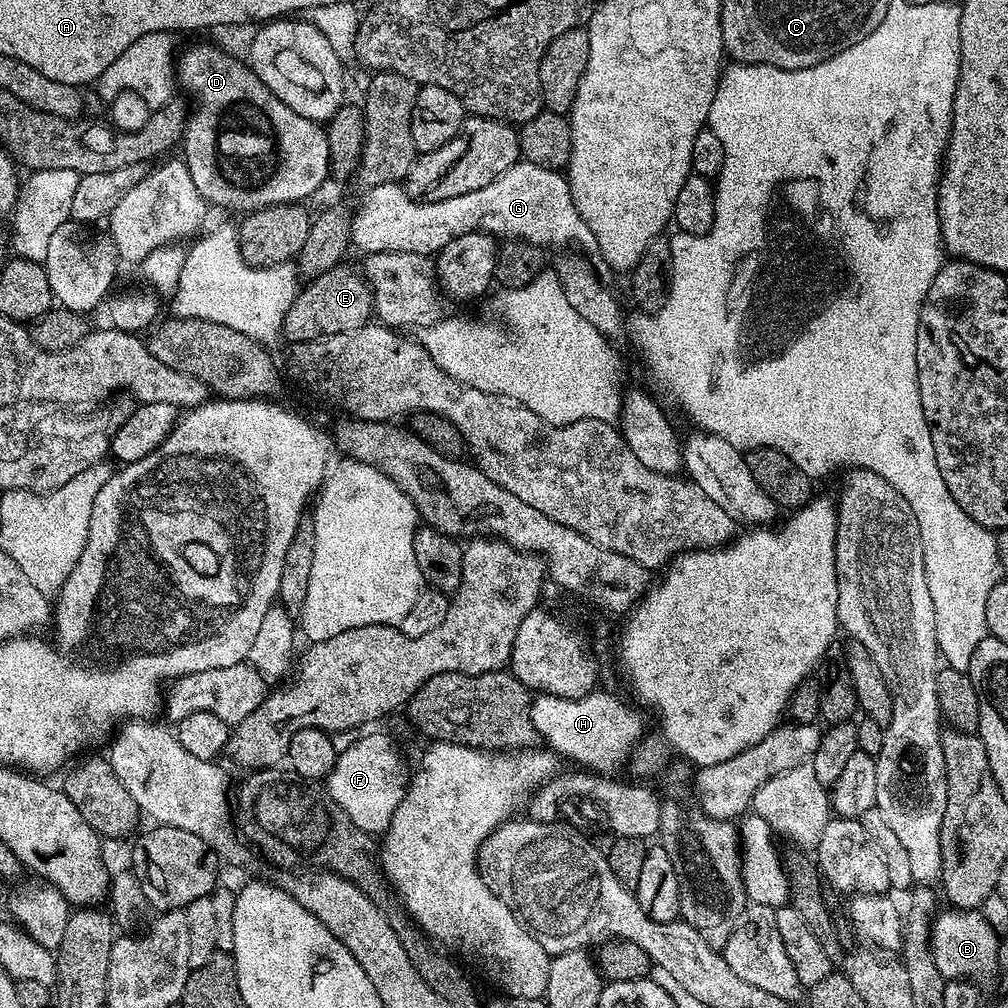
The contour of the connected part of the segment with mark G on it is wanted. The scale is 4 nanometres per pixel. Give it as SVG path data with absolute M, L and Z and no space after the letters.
M523 160L504 170L502 174L482 189L472 190L467 194L454 195L452 198L442 198L438 202L424 202L410 198L400 184L379 184L371 189L364 200L364 208L355 209L354 227L350 237L350 244L360 254L370 252L409 252L432 256L443 250L448 242L454 242L463 234L484 232L497 238L529 241L543 248L550 246L566 246L574 244L578 249L595 255L597 253L597 239L582 221L578 210L573 206L573 195L567 177L561 172L546 169L537 164Z

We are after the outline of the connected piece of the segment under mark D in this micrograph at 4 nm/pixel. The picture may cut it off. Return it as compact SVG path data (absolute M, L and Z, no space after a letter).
M192 44L188 49L179 53L178 59L174 64L174 80L177 85L180 84L196 99L196 109L191 109L190 115L187 117L182 133L182 153L183 162L189 168L190 176L193 178L194 186L197 187L198 194L207 201L214 209L229 208L232 212L240 212L239 214L247 214L257 212L263 208L269 208L271 204L294 204L297 202L307 201L307 196L312 196L324 184L324 179L329 179L332 163L330 162L330 146L328 145L327 131L317 121L306 118L302 114L298 114L294 110L290 110L290 106L286 106L286 102L282 102L282 98L278 98L278 94L274 94L270 90L270 86L266 86L266 82L262 82L262 78L258 78L258 74L247 63L244 64L236 56L231 56L228 52L223 52L220 48L215 48L212 44Z

